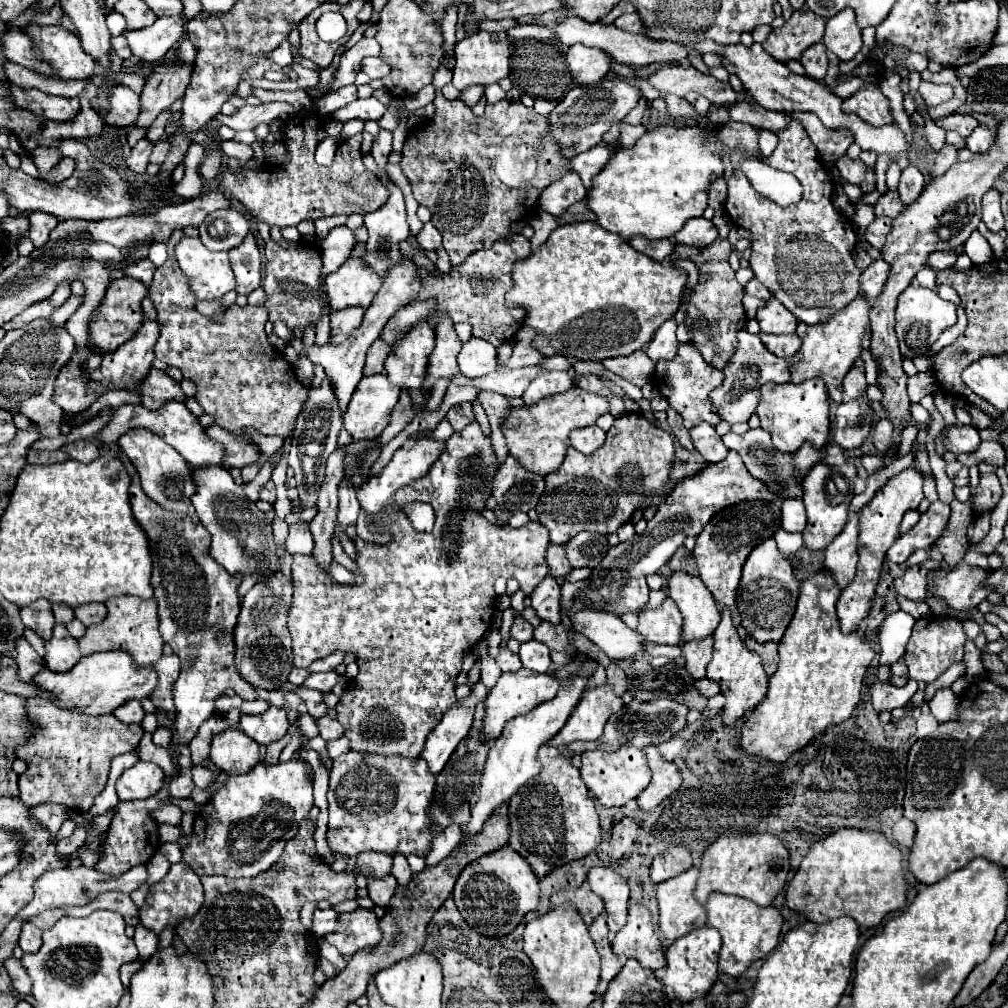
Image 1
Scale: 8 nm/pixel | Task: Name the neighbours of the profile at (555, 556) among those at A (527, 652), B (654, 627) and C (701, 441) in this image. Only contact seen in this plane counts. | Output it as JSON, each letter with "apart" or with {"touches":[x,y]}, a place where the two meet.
{"A":"apart","B":"apart","C":"apart"}

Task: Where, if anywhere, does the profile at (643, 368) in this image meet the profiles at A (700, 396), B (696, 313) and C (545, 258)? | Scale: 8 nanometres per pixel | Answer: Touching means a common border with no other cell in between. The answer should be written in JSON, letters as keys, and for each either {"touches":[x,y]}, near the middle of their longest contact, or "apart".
{"A":{"touches":[653,373]},"B":"apart","C":{"touches":[621,356]}}

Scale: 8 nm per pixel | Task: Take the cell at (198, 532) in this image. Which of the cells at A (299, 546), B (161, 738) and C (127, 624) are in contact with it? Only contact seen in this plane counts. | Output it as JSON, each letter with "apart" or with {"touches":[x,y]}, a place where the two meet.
{"A":"apart","B":{"touches":[172,738]},"C":{"touches":[158,619]}}

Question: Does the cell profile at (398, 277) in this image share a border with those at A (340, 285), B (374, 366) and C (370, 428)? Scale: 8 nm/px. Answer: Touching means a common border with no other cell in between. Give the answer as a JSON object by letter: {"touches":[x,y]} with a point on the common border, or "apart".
{"A":{"touches":[375,295]},"B":{"touches":[365,355]},"C":{"touches":[352,393]}}

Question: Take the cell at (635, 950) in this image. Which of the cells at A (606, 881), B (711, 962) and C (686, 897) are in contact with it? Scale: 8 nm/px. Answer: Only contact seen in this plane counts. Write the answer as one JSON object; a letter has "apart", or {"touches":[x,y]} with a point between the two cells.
{"A":{"touches":[626,918]},"B":{"touches":[665,959]},"C":{"touches":[659,931]}}

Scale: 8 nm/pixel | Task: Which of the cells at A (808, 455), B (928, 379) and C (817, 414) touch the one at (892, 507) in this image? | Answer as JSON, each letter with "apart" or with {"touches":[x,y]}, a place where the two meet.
{"A":"apart","B":"apart","C":"apart"}

